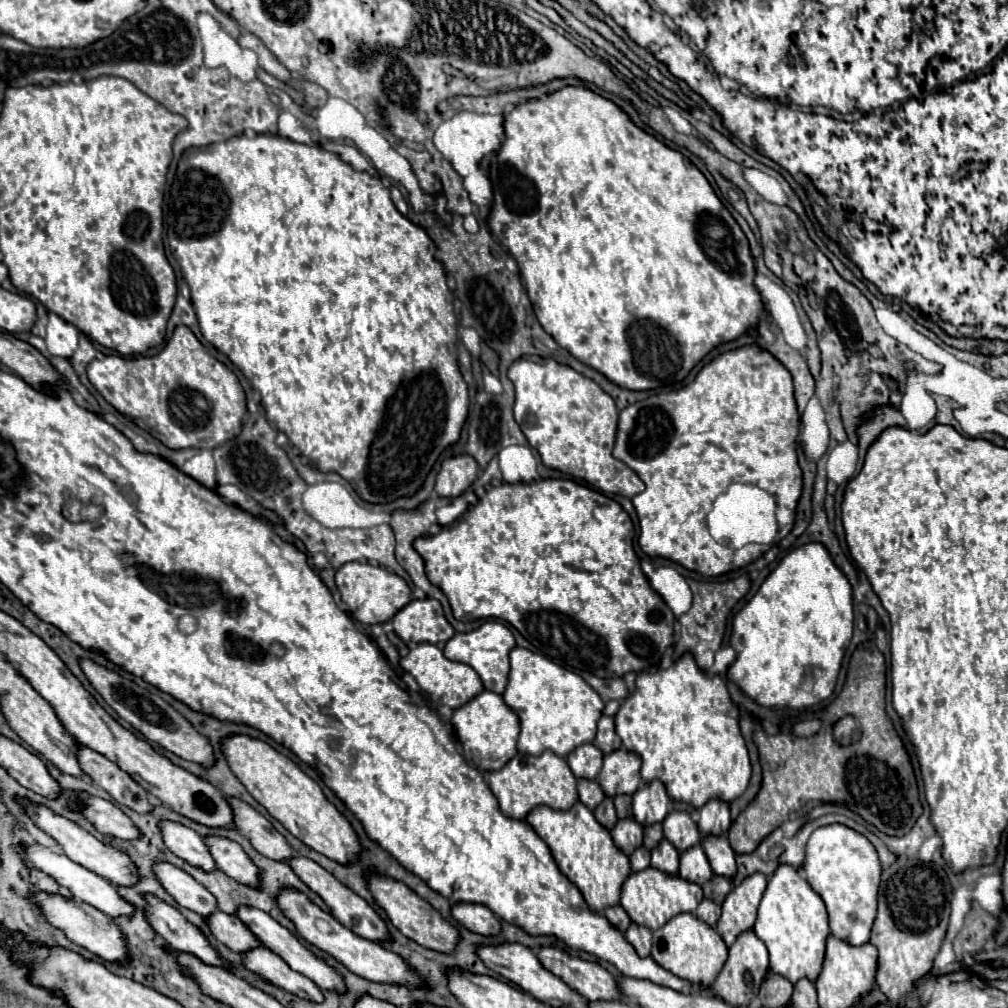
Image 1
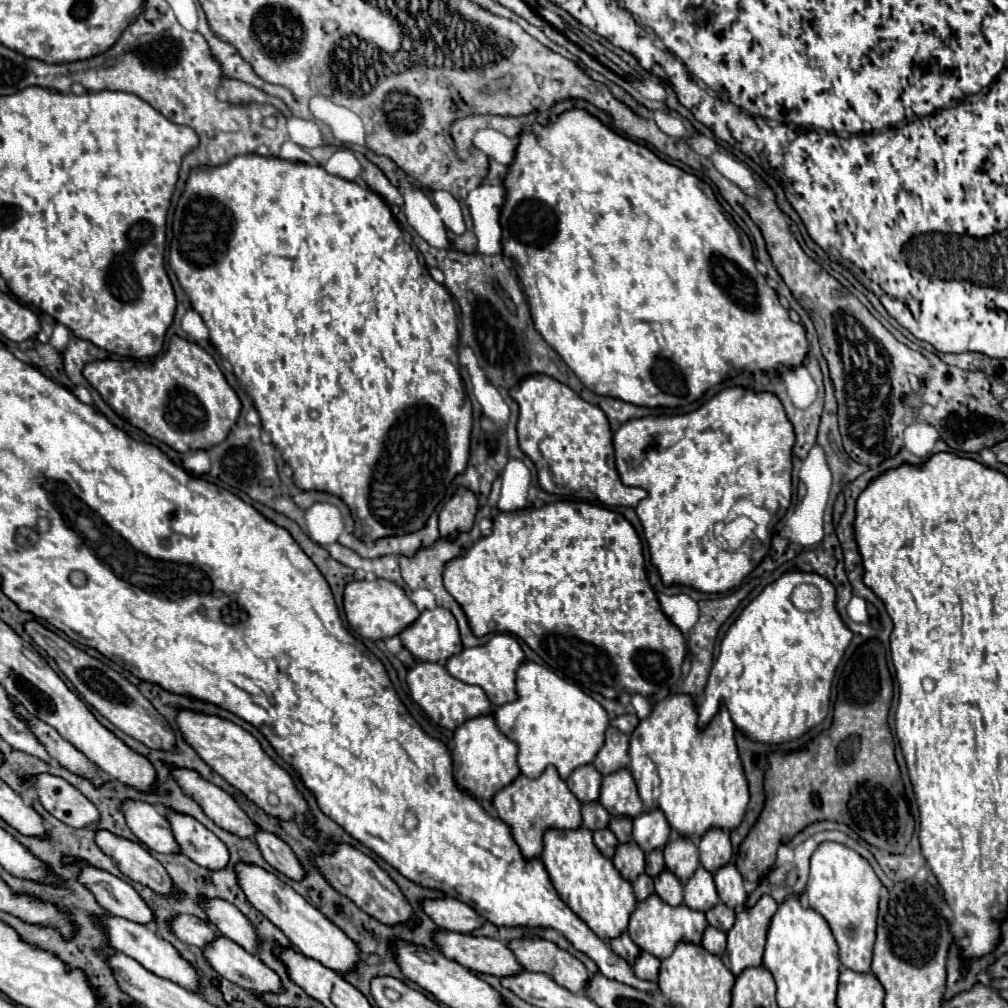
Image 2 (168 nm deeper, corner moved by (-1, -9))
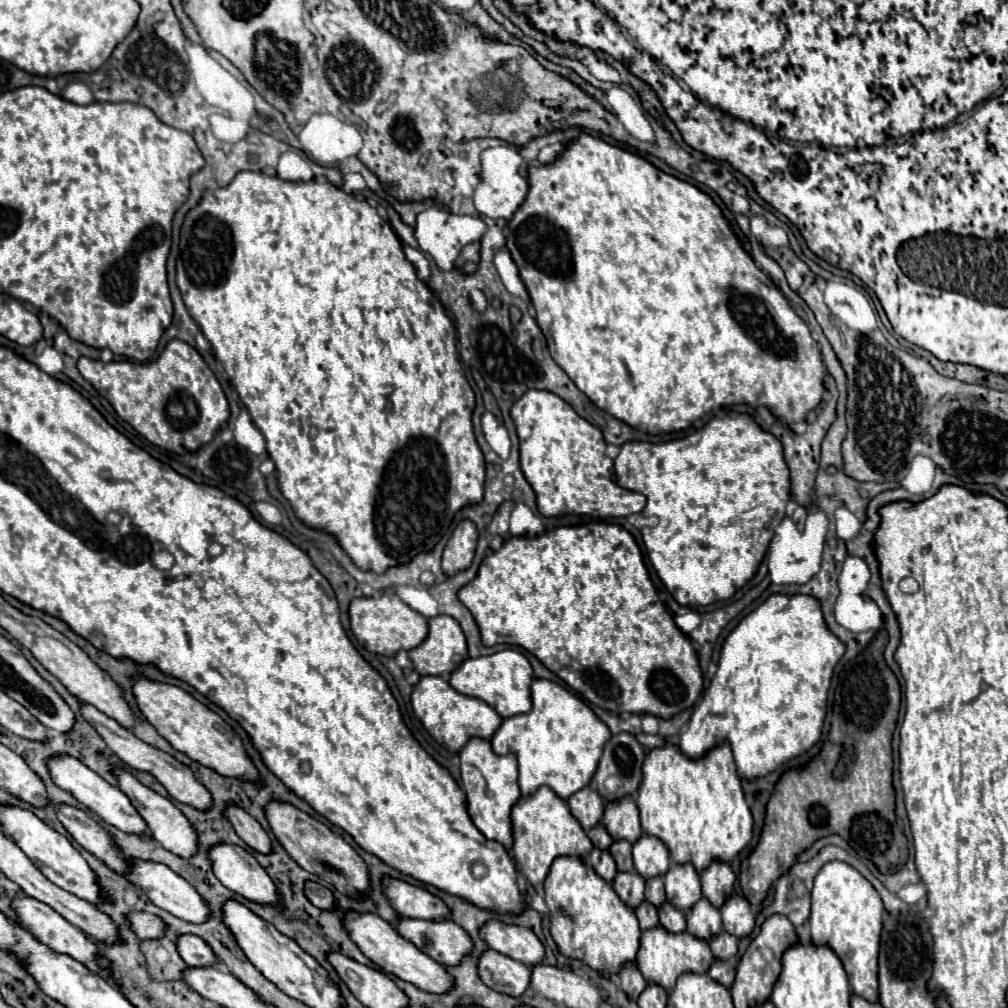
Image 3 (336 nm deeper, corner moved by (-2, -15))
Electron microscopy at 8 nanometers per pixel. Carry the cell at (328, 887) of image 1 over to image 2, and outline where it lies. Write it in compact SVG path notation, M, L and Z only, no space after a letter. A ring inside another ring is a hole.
M257 830L255 832L255 844L261 850L263 858L279 872L283 872L285 876L293 878L293 880L301 880L303 878L303 868L297 860L297 856L293 854L293 850L275 834L265 832L265 830Z

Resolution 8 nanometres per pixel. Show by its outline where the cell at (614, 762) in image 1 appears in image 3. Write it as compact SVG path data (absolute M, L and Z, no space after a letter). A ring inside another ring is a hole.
M622 796L606 804L602 824L612 832L614 840L628 840L636 842L642 834L638 806L632 796Z

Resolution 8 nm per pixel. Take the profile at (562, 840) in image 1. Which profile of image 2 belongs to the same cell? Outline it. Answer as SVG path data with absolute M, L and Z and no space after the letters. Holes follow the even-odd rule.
M587 828L579 830L547 830L541 862L547 868L555 890L561 900L605 942L619 938L627 932L629 916L637 906L633 888L615 870L613 862L605 858L593 844L593 836Z

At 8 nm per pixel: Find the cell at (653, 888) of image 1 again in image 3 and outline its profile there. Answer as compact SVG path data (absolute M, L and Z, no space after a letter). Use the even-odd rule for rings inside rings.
M662 926L642 930L636 964L640 972L644 972L646 980L660 980L660 984L664 984L666 990L672 988L672 984L676 984L676 976L680 976L680 972L708 972L710 962L712 962L712 950L708 942L690 934L688 930L668 932Z

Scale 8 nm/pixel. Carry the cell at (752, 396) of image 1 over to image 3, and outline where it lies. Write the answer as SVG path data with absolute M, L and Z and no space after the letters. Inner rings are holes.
M726 412L720 420L706 422L696 434L684 438L656 444L626 442L614 458L614 470L622 488L642 492L648 498L642 514L658 518L656 526L642 528L648 558L674 600L691 608L730 598L756 574L772 530L784 520L790 500L790 472L780 440L764 432L750 414L740 412Z

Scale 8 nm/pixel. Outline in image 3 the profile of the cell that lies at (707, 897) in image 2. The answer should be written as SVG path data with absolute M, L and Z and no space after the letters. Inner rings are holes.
M700 898L688 912L686 912L686 922L688 922L688 932L696 932L696 936L712 936L712 932L720 932L722 928L722 918L720 910L710 904L708 898Z

